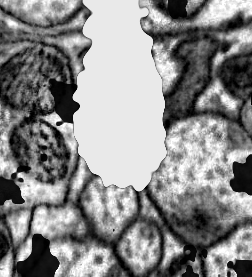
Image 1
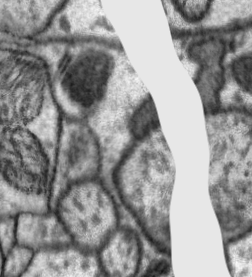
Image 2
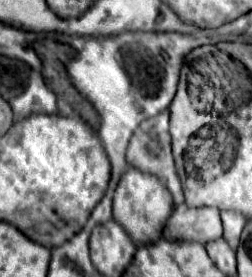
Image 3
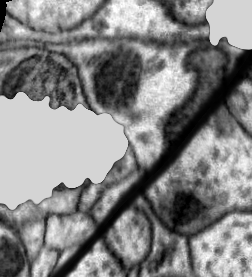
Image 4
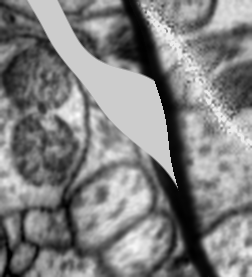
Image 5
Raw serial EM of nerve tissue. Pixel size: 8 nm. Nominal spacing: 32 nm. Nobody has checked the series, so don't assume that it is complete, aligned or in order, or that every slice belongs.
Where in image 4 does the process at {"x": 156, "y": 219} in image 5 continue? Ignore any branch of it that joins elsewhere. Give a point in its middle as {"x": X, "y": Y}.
{"x": 129, "y": 237}

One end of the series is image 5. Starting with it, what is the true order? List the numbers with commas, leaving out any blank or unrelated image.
5, 2, 3, 1, 4

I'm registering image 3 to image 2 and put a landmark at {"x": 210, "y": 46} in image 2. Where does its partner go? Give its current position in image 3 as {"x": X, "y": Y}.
{"x": 49, "y": 48}

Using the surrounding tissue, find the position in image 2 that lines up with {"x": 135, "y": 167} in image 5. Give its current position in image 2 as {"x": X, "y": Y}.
{"x": 95, "y": 187}

